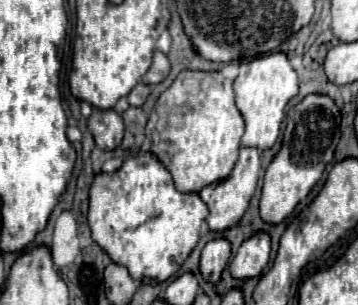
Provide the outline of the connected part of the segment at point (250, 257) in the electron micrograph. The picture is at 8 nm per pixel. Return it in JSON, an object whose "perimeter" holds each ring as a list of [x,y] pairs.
{"perimeter":[[[258,231],[240,245],[236,257],[230,263],[230,271],[236,279],[250,279],[262,273],[262,269],[268,265],[268,259],[270,259],[270,235]]]}

